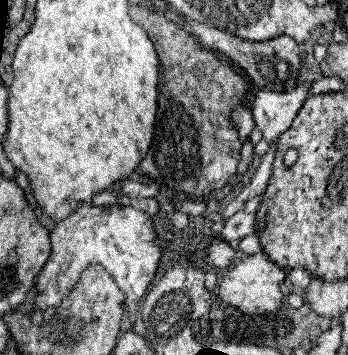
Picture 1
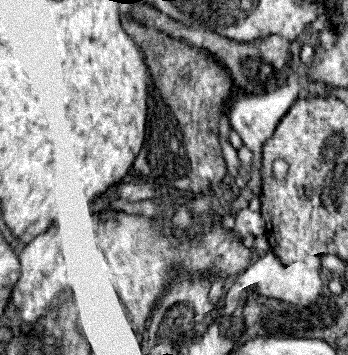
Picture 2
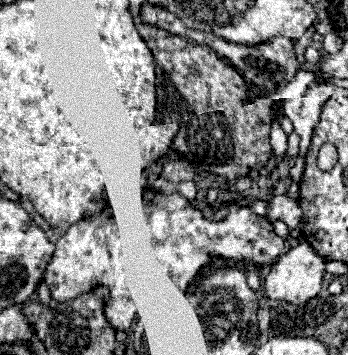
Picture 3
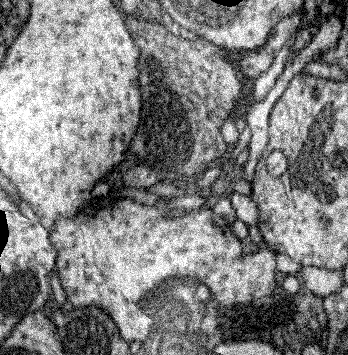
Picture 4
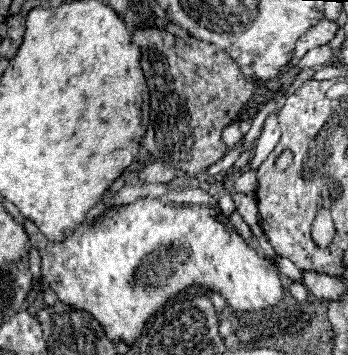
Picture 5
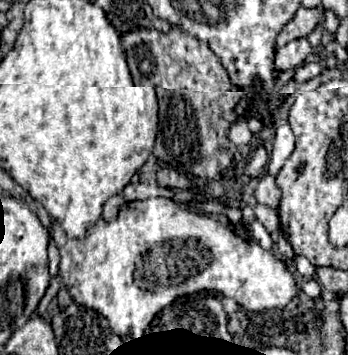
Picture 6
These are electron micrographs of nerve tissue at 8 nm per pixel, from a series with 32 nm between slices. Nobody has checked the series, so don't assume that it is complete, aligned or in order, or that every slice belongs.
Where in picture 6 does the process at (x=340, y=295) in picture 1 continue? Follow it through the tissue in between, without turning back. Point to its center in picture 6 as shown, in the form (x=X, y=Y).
(x=341, y=283)

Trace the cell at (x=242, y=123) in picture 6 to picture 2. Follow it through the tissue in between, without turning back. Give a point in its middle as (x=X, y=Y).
(x=229, y=152)

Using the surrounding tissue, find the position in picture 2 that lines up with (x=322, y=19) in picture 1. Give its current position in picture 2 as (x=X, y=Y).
(x=307, y=18)

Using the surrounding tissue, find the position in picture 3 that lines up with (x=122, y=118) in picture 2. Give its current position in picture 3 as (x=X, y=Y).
(x=132, y=102)

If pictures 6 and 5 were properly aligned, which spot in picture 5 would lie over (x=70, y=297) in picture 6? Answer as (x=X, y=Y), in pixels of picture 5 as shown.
(x=57, y=296)

